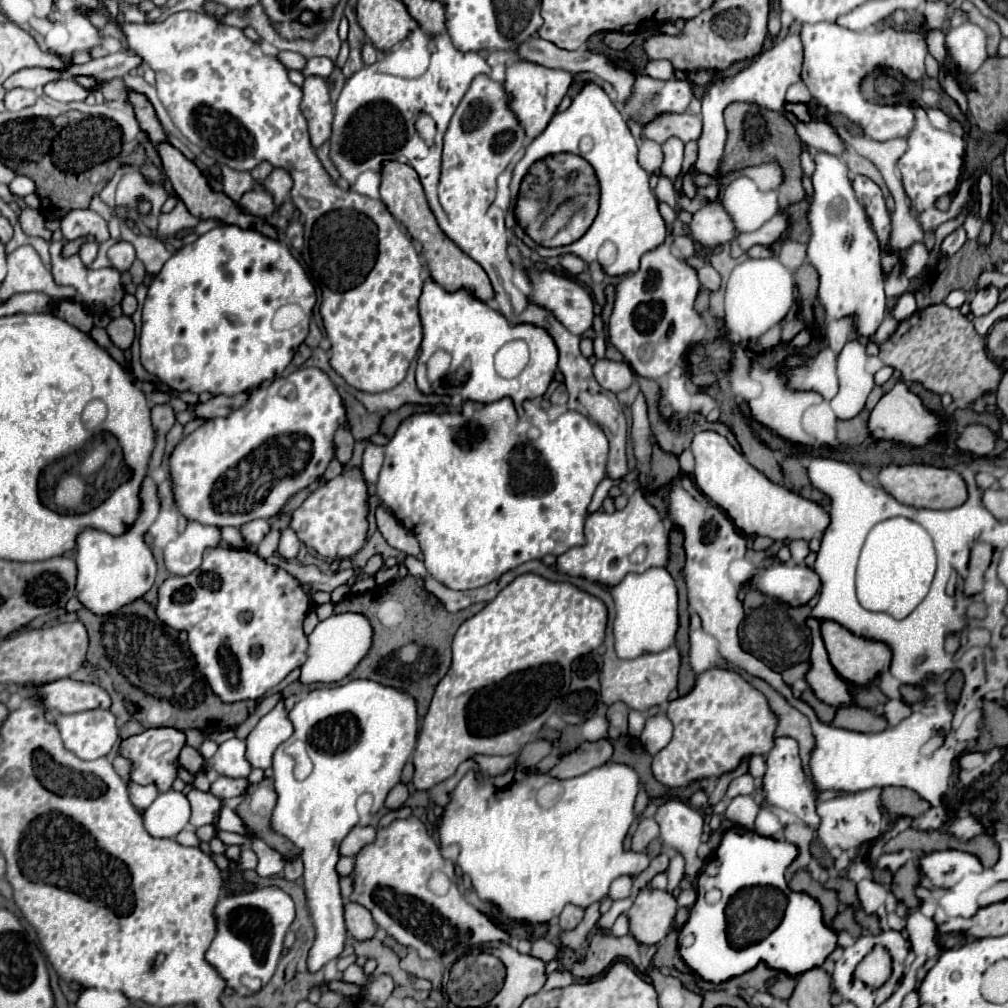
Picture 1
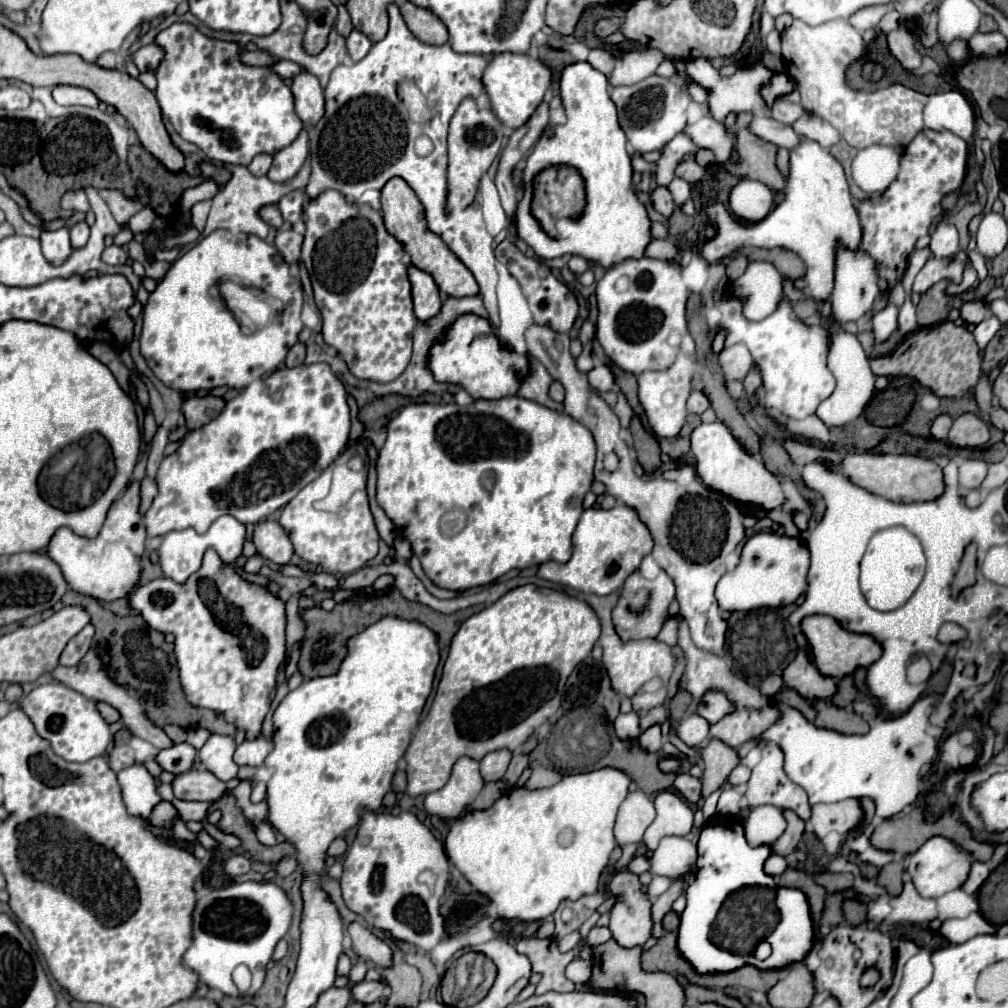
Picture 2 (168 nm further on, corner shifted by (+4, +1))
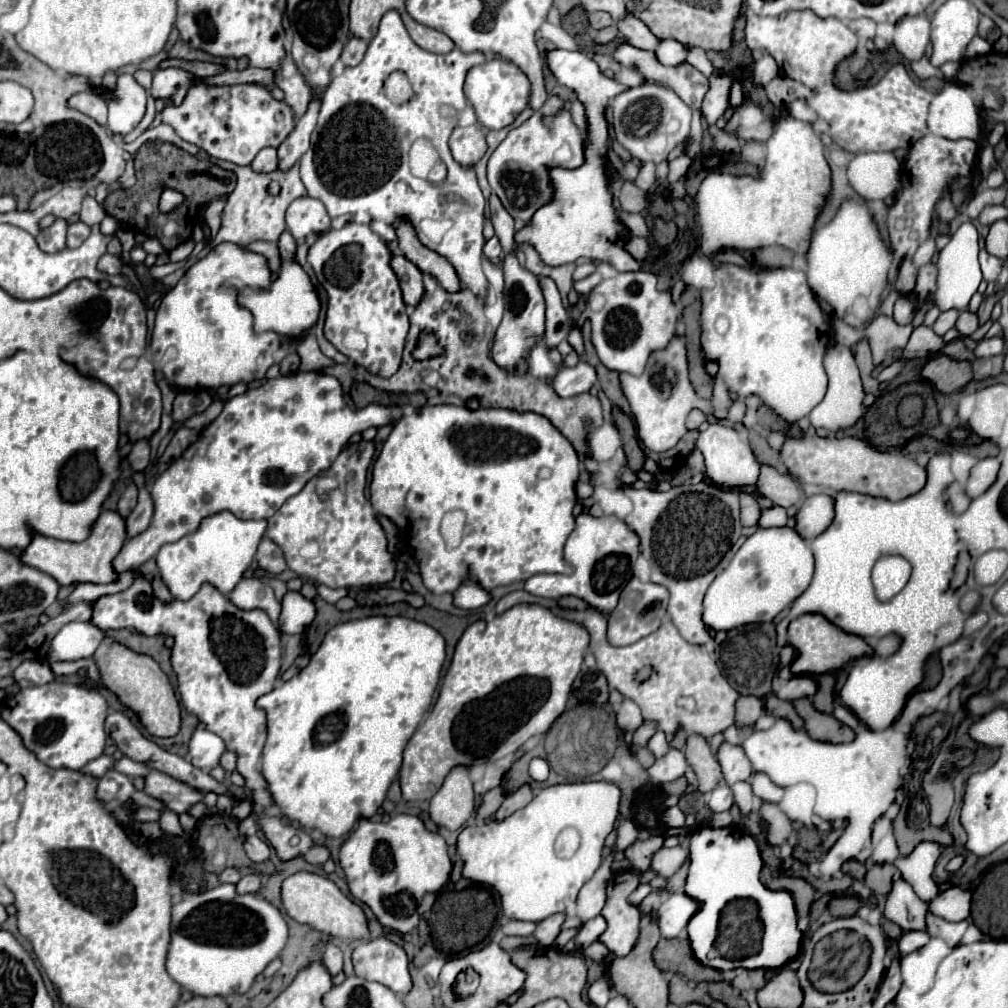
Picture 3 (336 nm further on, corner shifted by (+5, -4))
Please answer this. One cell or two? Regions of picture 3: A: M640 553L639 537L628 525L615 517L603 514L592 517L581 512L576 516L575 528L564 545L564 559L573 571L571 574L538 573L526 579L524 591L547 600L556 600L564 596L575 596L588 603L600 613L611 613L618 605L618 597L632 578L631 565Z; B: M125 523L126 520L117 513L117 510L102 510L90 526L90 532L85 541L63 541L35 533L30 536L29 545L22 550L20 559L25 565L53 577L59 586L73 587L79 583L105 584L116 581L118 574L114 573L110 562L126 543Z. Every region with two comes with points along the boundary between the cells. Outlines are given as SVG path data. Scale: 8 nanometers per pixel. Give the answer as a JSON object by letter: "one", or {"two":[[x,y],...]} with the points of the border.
{"A":"one","B":"one"}

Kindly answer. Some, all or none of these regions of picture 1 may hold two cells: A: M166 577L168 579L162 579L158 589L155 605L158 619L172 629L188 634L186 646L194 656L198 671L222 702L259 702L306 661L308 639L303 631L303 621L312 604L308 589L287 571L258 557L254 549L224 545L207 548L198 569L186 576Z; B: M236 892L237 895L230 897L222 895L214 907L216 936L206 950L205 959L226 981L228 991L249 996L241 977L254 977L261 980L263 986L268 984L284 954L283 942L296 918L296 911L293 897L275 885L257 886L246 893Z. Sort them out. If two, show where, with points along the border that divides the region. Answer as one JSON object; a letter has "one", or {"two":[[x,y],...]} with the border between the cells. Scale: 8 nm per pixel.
{"A":"one","B":"one"}

